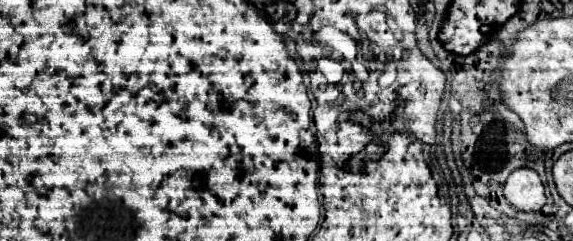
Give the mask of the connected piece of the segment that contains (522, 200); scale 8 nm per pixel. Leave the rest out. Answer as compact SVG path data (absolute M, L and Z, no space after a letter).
M514 169L504 185L506 199L520 211L538 211L546 203L544 183L534 169Z

